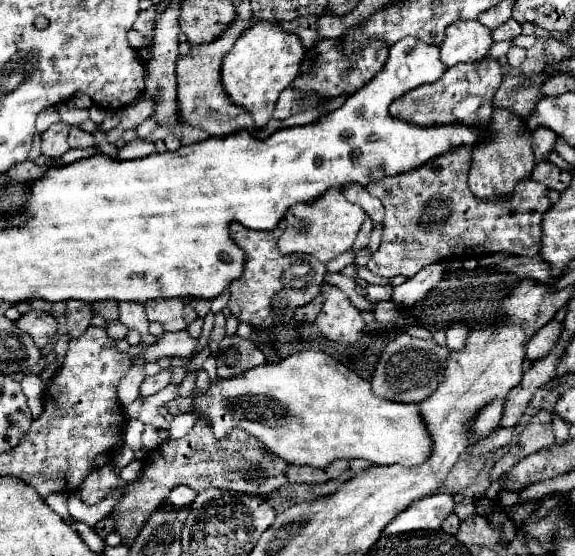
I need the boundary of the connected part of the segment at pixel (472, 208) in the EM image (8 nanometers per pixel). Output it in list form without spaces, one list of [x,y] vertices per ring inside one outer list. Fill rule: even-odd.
[[[459,146],[409,174],[381,178],[381,182],[367,186],[369,194],[377,194],[385,206],[383,240],[367,264],[373,274],[383,278],[411,278],[423,266],[439,260],[465,260],[499,252],[527,258],[539,256],[541,220],[551,206],[549,188],[525,178],[517,182],[513,198],[507,198],[505,202],[481,202],[481,198],[473,198],[473,192],[467,186],[471,150],[471,146]]]

